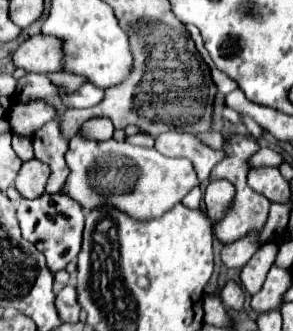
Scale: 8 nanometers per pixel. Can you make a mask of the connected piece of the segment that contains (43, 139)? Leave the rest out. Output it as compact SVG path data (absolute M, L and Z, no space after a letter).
M58 121L46 123L42 129L38 129L32 141L34 141L34 157L50 167L46 191L58 193L68 177L68 167L64 163L64 151L68 149L68 141L60 135Z

